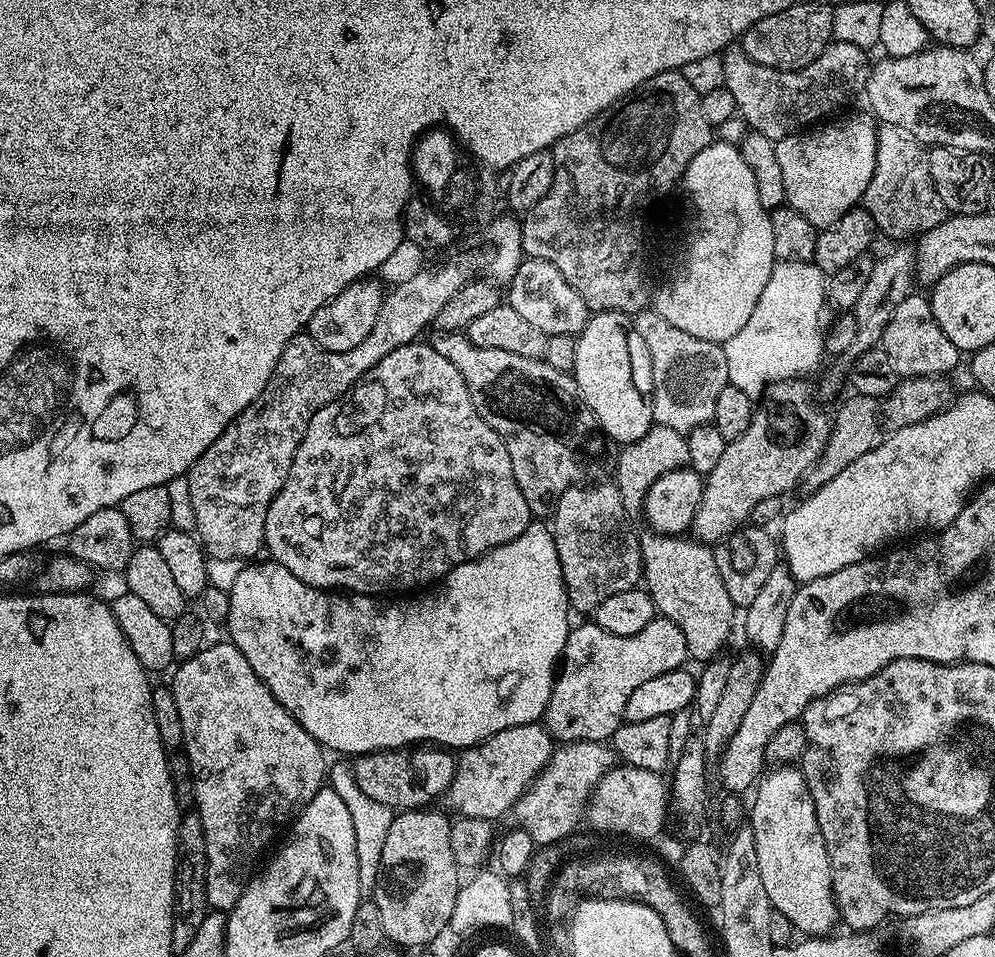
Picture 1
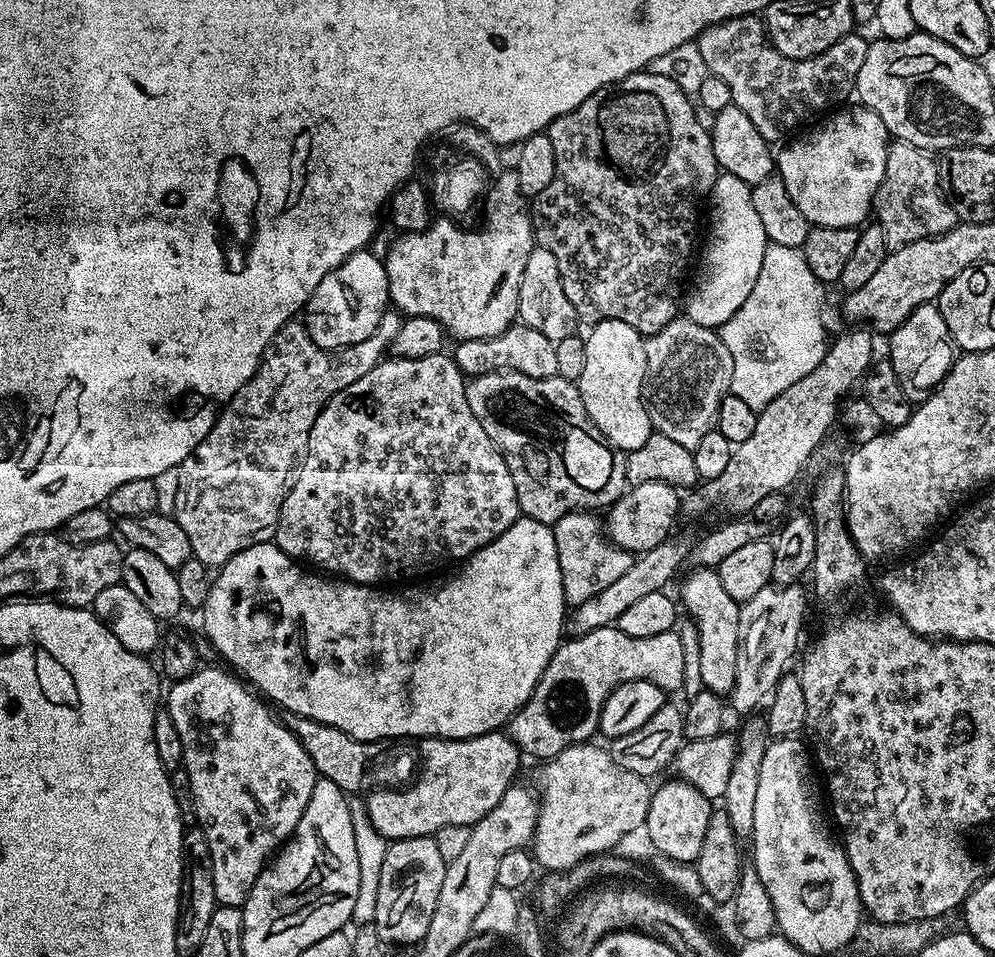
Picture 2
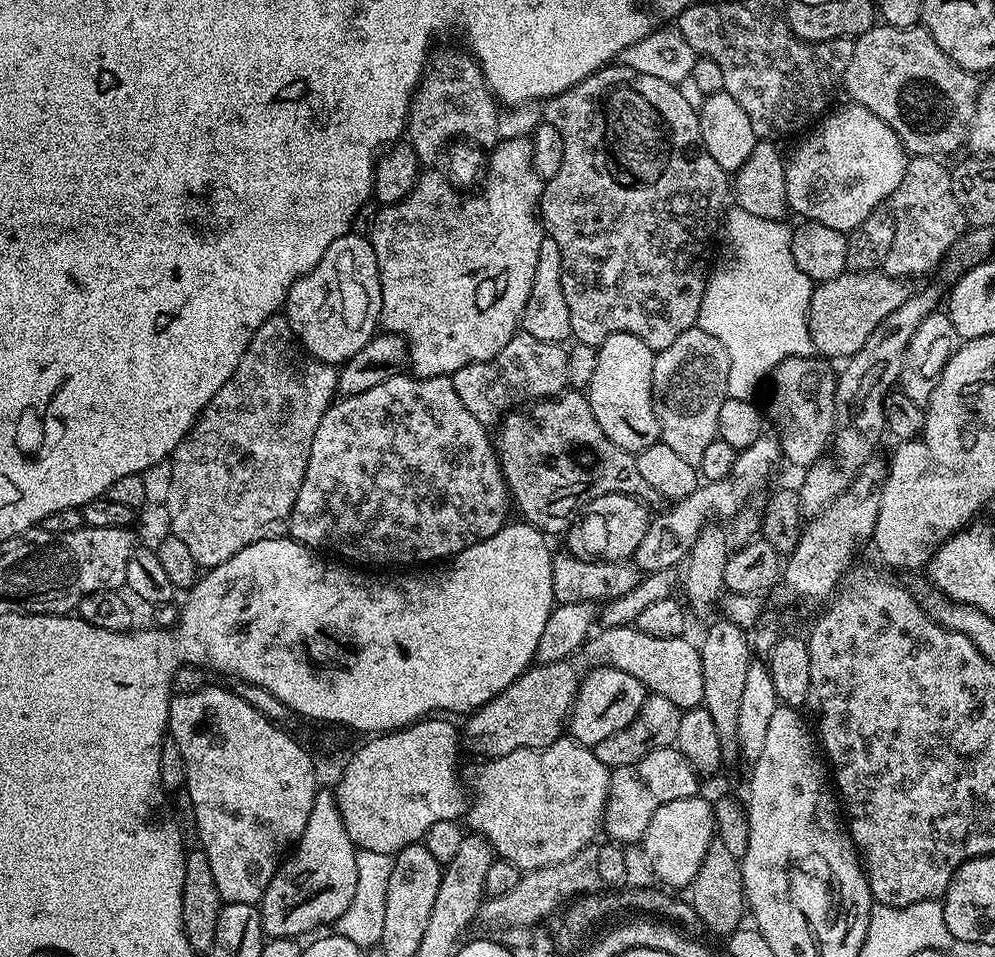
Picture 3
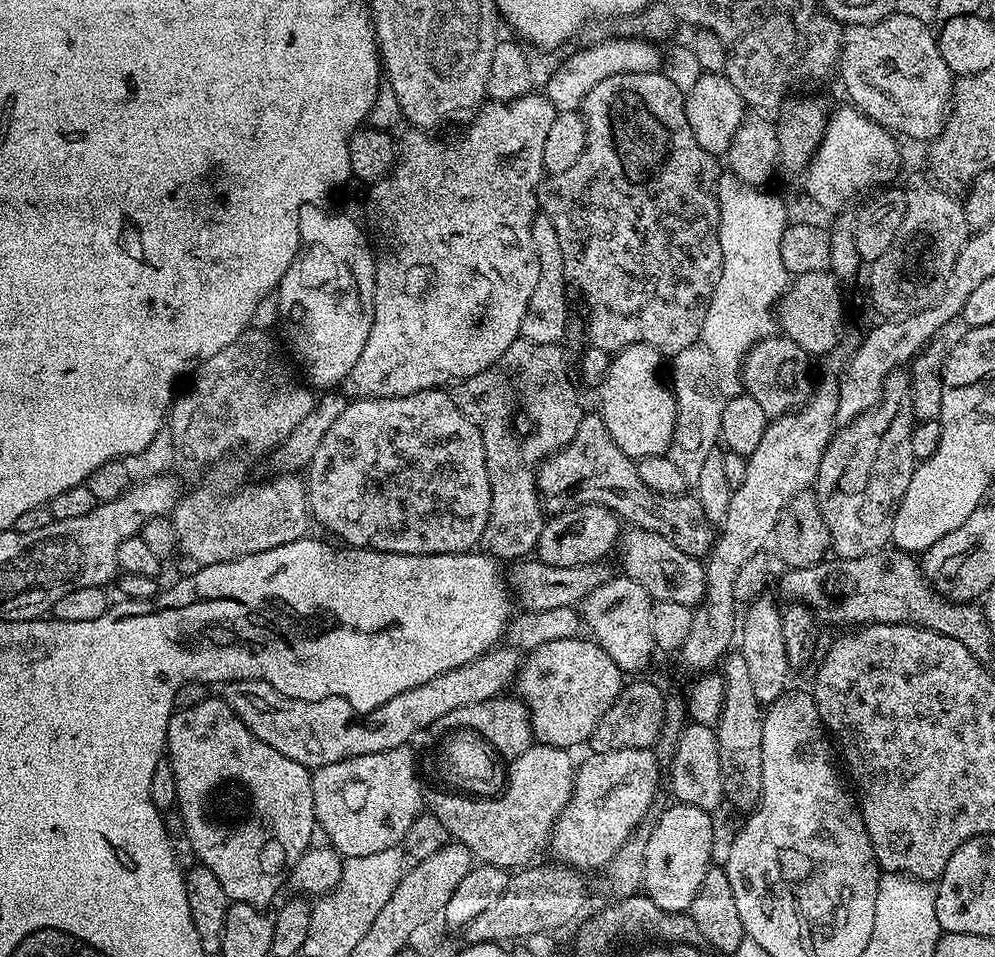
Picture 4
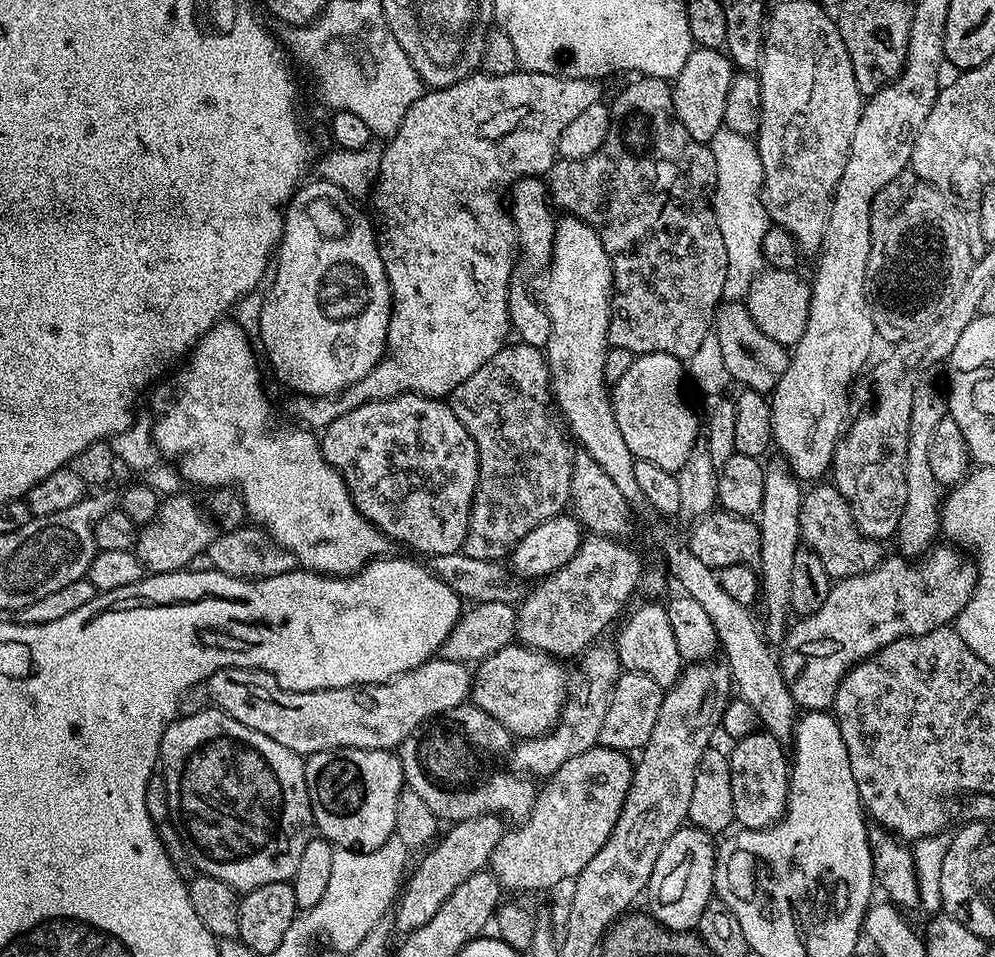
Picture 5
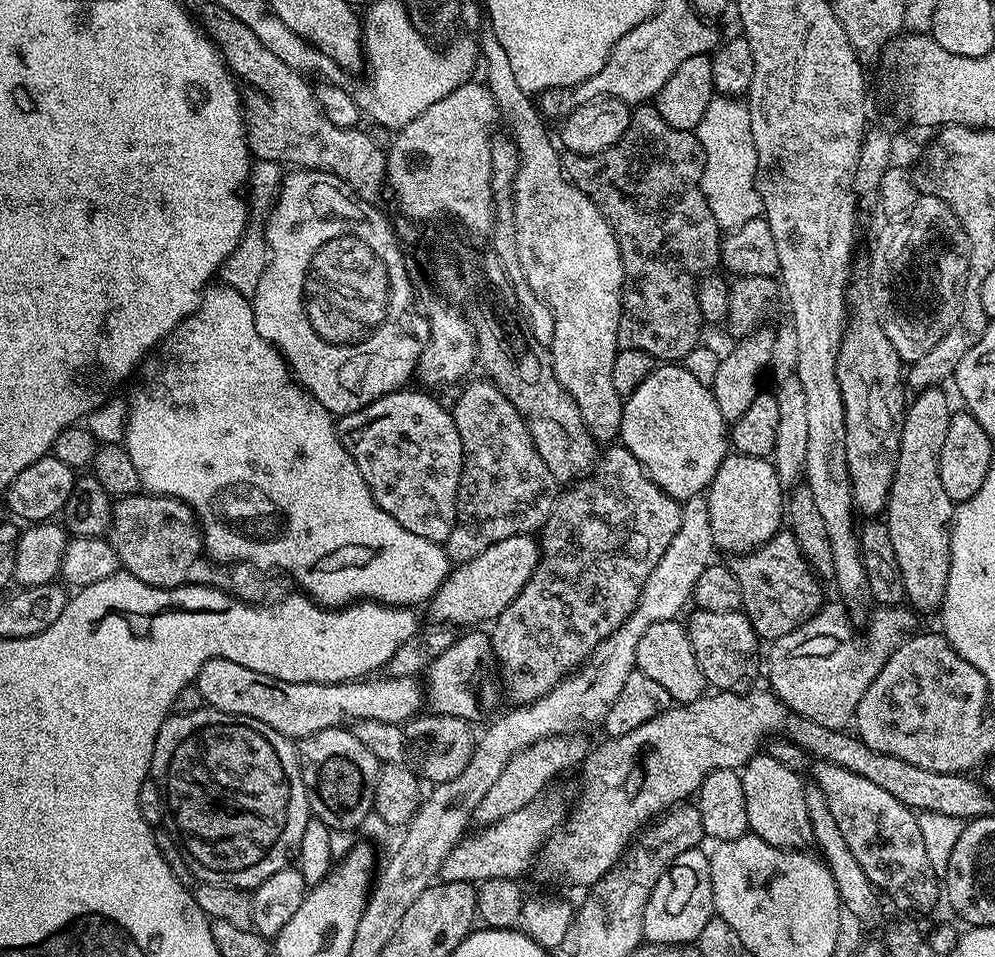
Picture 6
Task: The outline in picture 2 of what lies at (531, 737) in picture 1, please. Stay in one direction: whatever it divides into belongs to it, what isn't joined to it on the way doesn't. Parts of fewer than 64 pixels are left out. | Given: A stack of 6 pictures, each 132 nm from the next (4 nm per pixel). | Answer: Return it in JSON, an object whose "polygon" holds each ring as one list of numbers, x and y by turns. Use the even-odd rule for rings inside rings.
{"polygon":[[500,730,465,740,430,736,419,741,418,756,422,767,407,786,385,786,367,793,370,822,374,822,374,830,389,842,419,836,435,837,442,826,477,824,498,806,502,794,512,787,522,761,522,753,512,737]]}

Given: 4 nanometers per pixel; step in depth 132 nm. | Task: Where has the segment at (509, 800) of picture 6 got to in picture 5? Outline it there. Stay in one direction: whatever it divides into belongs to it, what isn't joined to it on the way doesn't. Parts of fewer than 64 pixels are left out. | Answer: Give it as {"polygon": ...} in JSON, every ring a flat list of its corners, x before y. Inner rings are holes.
{"polygon":[[496,814,455,821,449,827,452,829,423,853,425,856,421,858,420,865,413,872,411,869,410,875,403,881,394,908,396,928,400,934,412,932,428,922,438,912,438,906,442,906,442,902,446,902,446,898,450,898,450,894,454,894,454,890,470,878,470,874,483,872,489,867,494,846,498,846,506,831,506,824,503,823,505,821]]}

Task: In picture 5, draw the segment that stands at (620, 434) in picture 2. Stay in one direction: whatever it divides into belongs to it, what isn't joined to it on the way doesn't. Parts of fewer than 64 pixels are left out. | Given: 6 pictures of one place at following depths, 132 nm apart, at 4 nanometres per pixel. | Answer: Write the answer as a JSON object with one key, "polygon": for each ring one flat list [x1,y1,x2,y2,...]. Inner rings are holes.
{"polygon":[[645,352,633,359,630,370,626,370,623,378,611,385,610,395,614,406,614,418,618,418,618,427,622,429,622,439,630,446,632,455,637,460,654,462,654,466,662,466,662,470,677,473,688,465,688,459,697,451,696,435,701,435,702,420,696,417,694,409,688,405,684,397,684,380,686,384,686,368,678,358,670,354]]}

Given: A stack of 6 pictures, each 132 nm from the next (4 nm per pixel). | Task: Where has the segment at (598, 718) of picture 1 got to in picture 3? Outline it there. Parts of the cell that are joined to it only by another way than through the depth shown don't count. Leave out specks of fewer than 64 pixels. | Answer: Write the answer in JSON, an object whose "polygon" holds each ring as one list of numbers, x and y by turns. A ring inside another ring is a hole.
{"polygon":[[635,626,606,628,597,631,574,658,529,667,502,694,465,719,468,721,464,728,462,724,463,735,465,732,470,742,480,743,483,755,488,758,505,756,519,748,550,746,565,735,572,705,580,691,580,668,589,666,607,666,634,674,649,693,670,698,682,710,698,708,704,703,702,658,695,643,691,644,684,636,650,638,650,634,642,634]]}

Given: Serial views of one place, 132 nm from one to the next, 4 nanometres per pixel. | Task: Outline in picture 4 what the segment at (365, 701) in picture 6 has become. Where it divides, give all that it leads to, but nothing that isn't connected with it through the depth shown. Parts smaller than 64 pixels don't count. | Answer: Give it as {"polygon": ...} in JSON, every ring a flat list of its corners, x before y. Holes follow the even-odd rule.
{"polygon":[[497,646,466,666,438,674,438,678,430,678,430,682,414,686,414,690,394,694,394,698,378,706,378,710,363,714,352,709,350,702,341,696,299,700,274,690,274,686,261,680,227,681,223,685,222,698,230,710,238,714,250,734,262,738,266,746,274,746,278,754,286,754,286,758,294,758,294,762,315,770,346,758,405,747,418,730,430,726,430,722,438,722,442,714,494,700,507,693,504,691,513,687,521,663,519,648]]}

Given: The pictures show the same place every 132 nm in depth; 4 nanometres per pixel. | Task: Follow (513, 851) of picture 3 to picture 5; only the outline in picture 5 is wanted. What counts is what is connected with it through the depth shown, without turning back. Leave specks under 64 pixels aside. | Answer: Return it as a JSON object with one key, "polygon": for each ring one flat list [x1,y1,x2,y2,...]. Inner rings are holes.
{"polygon":[[412,750,404,751,399,753,399,758,400,765,404,771,405,785,410,790,414,790,414,794,418,794,418,798,423,798,426,806,430,806,430,810,434,810,437,821,444,822,444,820,448,820,447,822,455,822,489,814,499,814,509,821,512,819,512,822,519,822,527,816,528,811,534,806,538,791,537,785,531,779,521,778,511,770,501,770,497,774,496,780,488,784,488,788,480,789,479,793,451,795,449,792,440,792,440,789,436,789,435,785,428,781,427,777,424,777,424,773,420,772,421,768,417,767]]}

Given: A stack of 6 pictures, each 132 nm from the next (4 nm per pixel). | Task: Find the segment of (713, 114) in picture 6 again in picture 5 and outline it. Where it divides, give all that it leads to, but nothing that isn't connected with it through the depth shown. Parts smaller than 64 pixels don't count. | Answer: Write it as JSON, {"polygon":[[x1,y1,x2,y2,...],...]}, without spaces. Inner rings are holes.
{"polygon":[[720,128,718,134,714,134,710,147,716,167,716,190,712,193,712,209,718,218,718,230,722,230,722,242,726,242,726,258,728,259,724,300,740,302,747,297,754,278,766,268,763,247,770,221,764,199,760,197,760,192,764,189,764,167,760,152,756,149,755,139,742,134,734,134,734,130,729,128]]}

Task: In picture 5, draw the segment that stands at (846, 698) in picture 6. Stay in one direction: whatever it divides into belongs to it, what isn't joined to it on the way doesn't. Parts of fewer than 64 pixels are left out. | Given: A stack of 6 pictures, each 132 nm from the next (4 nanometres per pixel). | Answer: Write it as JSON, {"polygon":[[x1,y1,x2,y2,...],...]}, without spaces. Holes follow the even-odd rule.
{"polygon":[[933,547,919,562,893,554,873,571,837,579,822,607,787,629,778,659,797,706,831,709,842,678,855,664,881,652,890,642,930,634,930,630,949,627,955,621,976,589,976,562,959,547,940,547]]}

